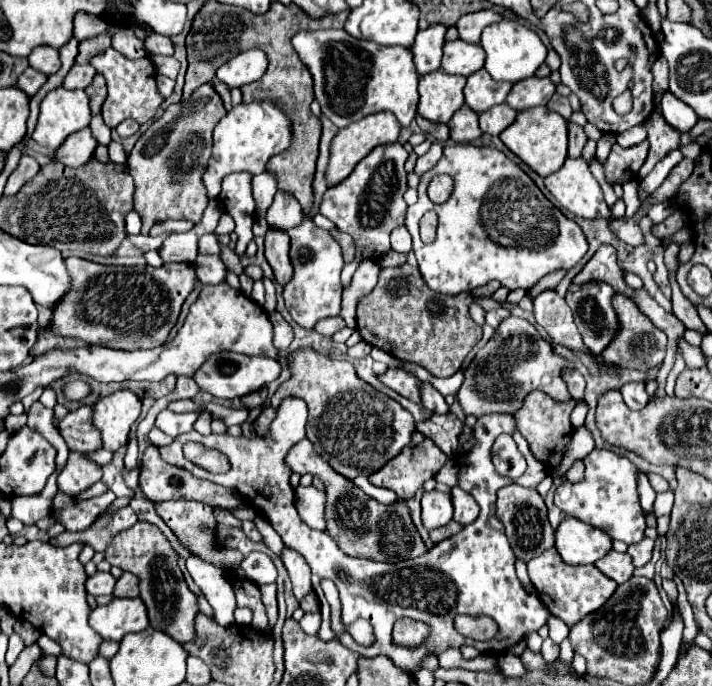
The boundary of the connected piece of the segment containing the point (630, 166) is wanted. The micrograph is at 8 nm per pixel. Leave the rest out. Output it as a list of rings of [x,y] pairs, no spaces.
[[[647,141],[635,145],[635,147],[629,147],[629,149],[623,149],[619,147],[617,143],[611,147],[611,153],[607,157],[607,161],[601,163],[603,171],[605,171],[605,177],[609,181],[609,185],[615,183],[621,183],[625,181],[625,175],[631,173],[631,175],[637,175],[645,157],[647,157]]]

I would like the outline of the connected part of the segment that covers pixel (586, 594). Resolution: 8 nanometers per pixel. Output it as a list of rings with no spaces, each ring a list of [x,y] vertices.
[[[555,547],[531,559],[527,563],[527,569],[529,569],[531,583],[537,589],[543,605],[549,609],[551,615],[563,619],[567,625],[573,625],[575,621],[579,621],[579,617],[585,617],[587,613],[593,613],[595,609],[599,609],[617,589],[617,583],[605,577],[595,565],[579,565],[579,567],[567,565],[559,557]]]

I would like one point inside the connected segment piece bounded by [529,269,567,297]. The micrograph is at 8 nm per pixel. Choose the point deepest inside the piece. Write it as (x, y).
(552, 279)

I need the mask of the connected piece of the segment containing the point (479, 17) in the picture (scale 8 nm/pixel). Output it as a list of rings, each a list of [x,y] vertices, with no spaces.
[[[493,9],[487,11],[479,11],[479,13],[467,13],[457,21],[457,31],[459,31],[459,39],[467,41],[467,43],[479,43],[481,31],[483,27],[491,25],[491,23],[499,23],[503,17],[499,13],[495,13]]]

